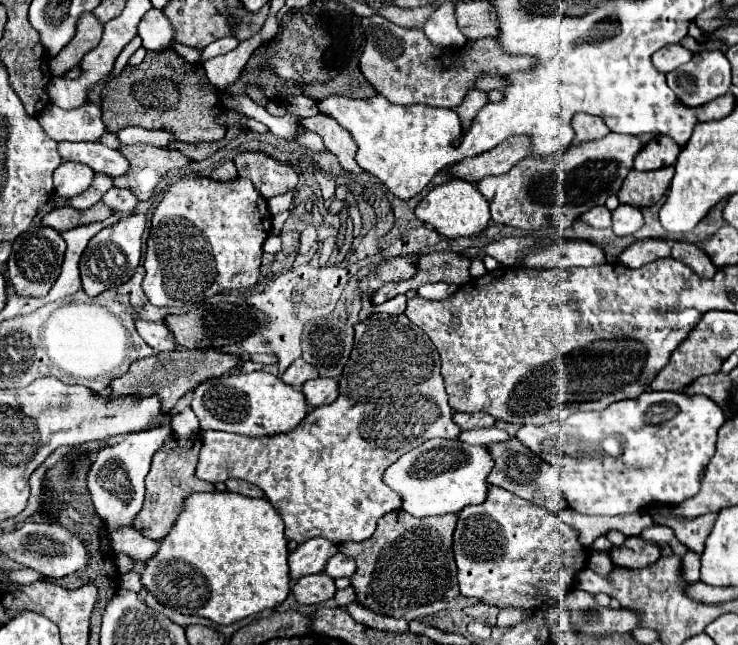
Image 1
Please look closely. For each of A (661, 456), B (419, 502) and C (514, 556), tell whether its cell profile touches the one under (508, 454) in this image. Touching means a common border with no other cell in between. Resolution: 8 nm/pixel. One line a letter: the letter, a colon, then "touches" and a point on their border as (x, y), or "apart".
A: touches (532, 451)
B: touches (493, 464)
C: touches (524, 499)

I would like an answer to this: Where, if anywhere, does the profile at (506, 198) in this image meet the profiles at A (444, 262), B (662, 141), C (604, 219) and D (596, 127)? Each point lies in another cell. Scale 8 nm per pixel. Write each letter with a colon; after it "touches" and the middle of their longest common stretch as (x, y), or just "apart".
A: apart
B: touches (635, 156)
C: touches (591, 208)
D: touches (592, 139)

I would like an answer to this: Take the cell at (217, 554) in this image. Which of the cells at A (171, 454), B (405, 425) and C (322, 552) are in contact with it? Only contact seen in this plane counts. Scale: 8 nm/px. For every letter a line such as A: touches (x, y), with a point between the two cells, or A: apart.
A: touches (181, 509)
B: touches (279, 517)
C: touches (288, 568)

